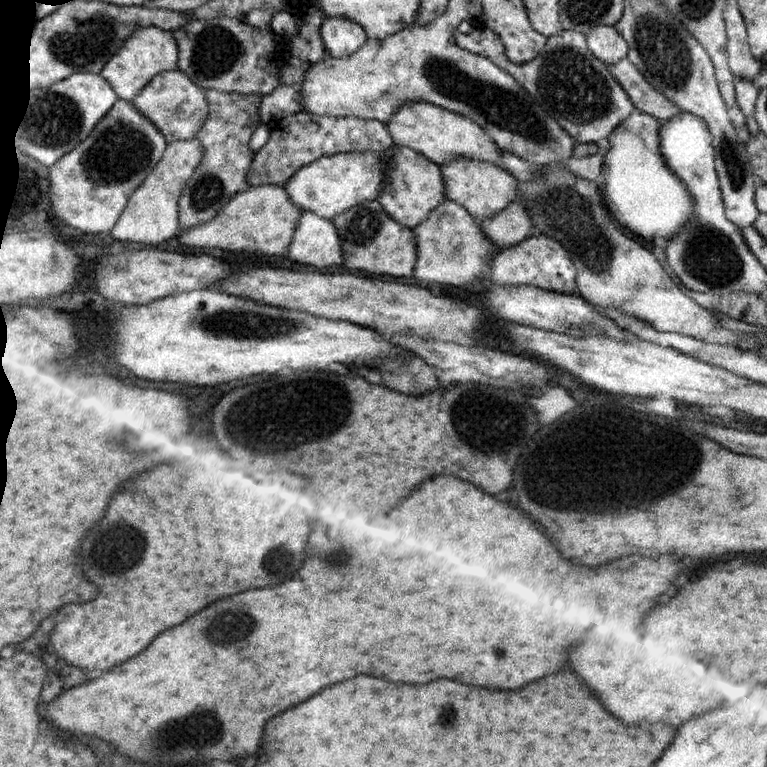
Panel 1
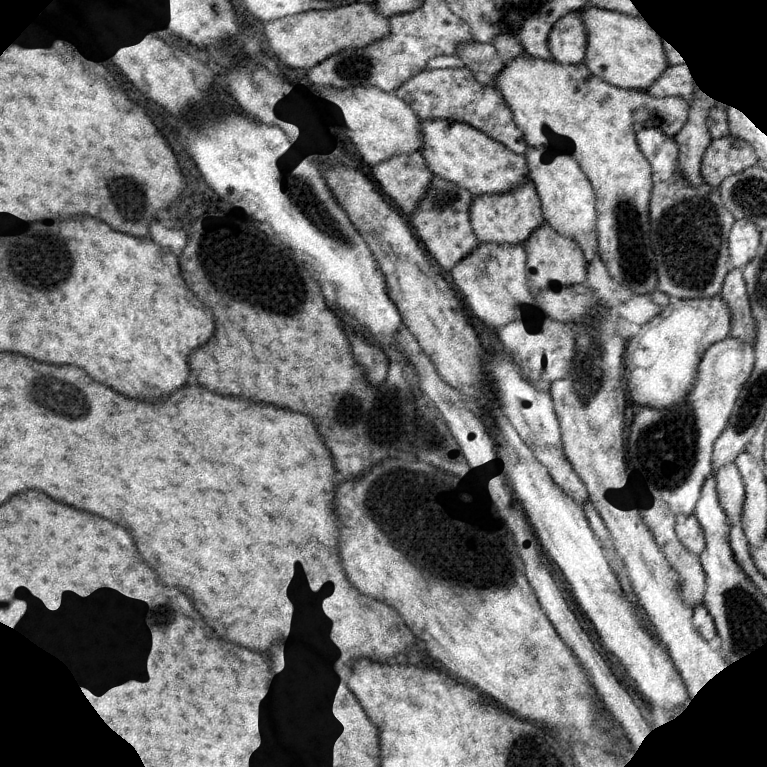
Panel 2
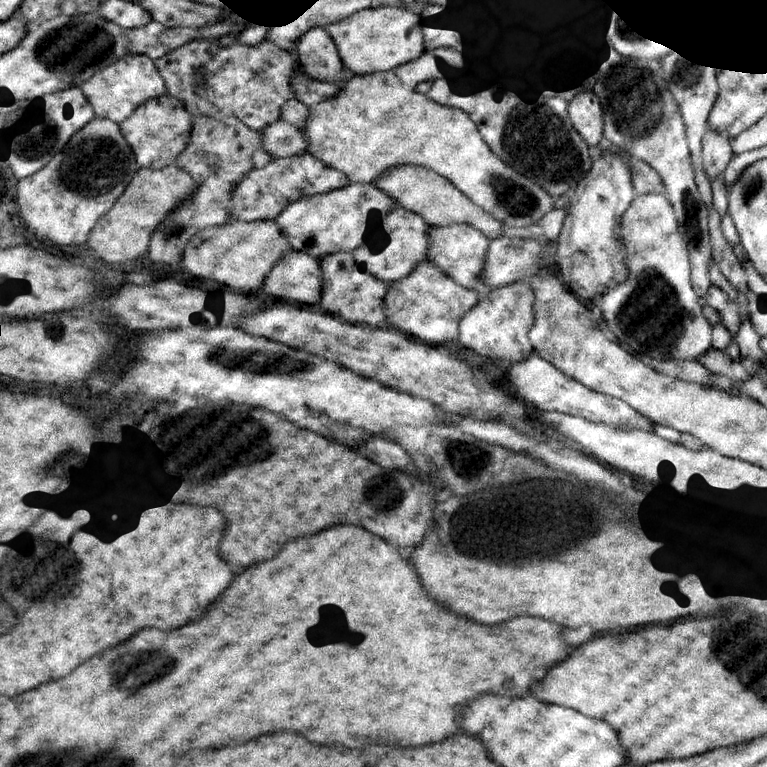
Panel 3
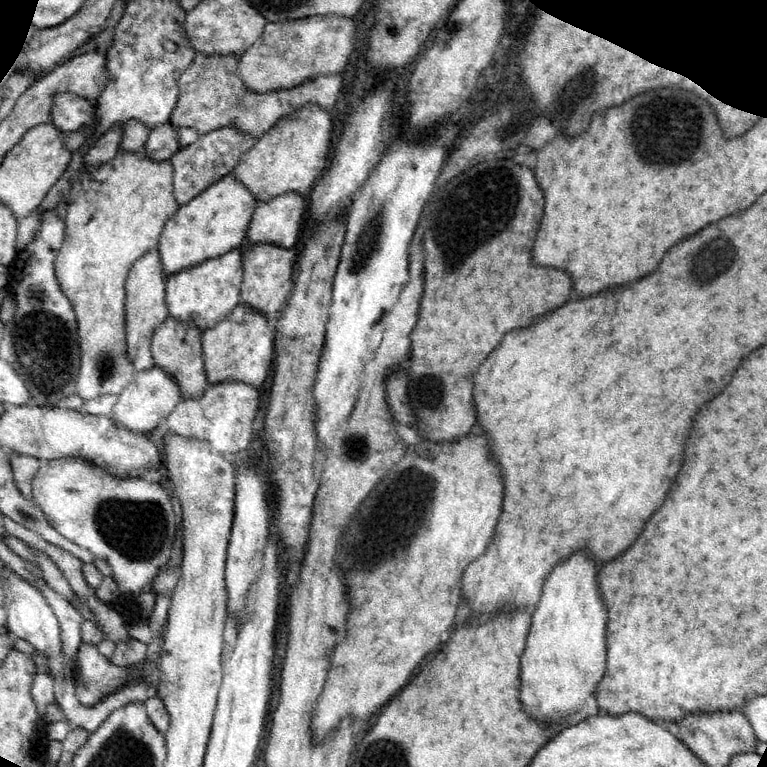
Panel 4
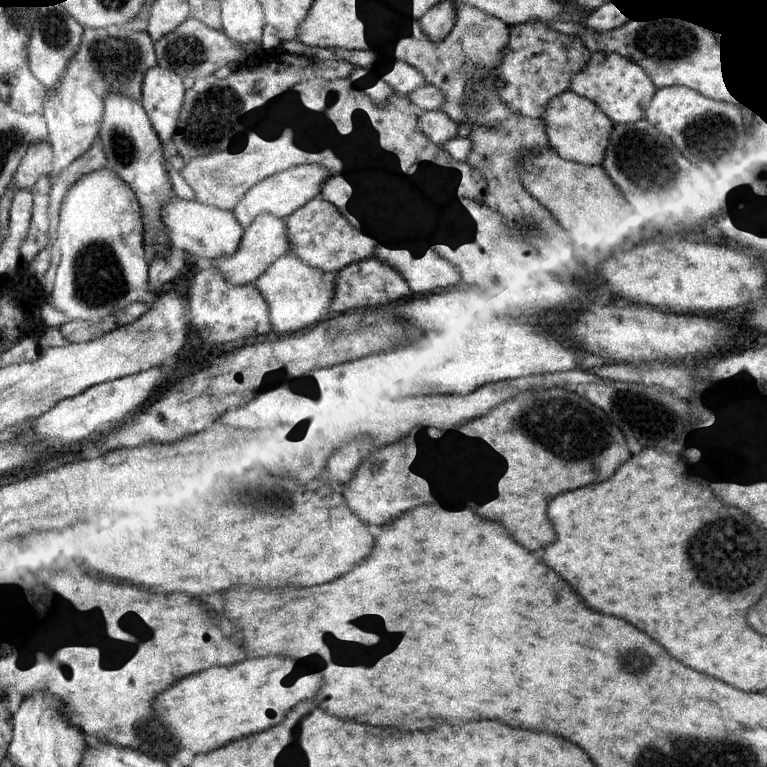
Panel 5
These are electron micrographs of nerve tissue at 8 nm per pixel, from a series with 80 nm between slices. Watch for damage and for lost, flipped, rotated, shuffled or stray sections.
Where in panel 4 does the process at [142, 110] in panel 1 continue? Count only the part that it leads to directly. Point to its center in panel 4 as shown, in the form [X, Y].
[225, 23]

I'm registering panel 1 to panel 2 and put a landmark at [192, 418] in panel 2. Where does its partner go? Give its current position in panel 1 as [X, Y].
[328, 552]

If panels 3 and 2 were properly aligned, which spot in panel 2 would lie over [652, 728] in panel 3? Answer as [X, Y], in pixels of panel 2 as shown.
[404, 761]

